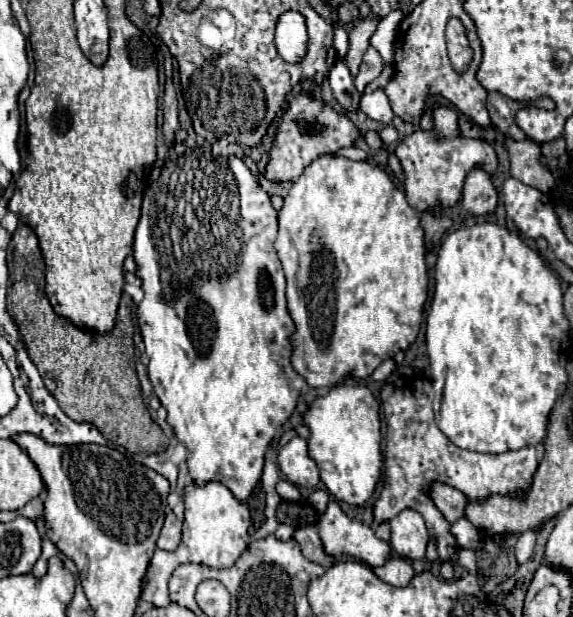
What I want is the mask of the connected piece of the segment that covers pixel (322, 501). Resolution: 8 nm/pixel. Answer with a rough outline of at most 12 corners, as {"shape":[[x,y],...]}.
{"shape":[[313,490],[309,504],[325,512],[329,494],[325,490]]}

